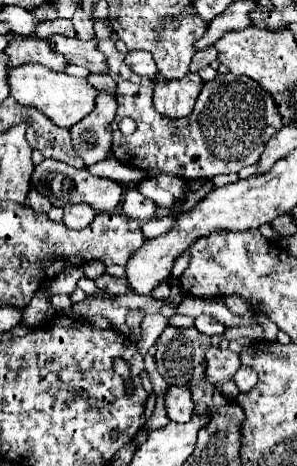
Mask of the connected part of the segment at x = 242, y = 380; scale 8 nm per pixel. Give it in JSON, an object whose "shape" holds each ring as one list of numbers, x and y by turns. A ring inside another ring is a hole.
{"shape":[[242,365,234,375,234,383,238,385,240,391,250,391,254,387,254,383,256,383,254,369,250,369,248,365]]}

